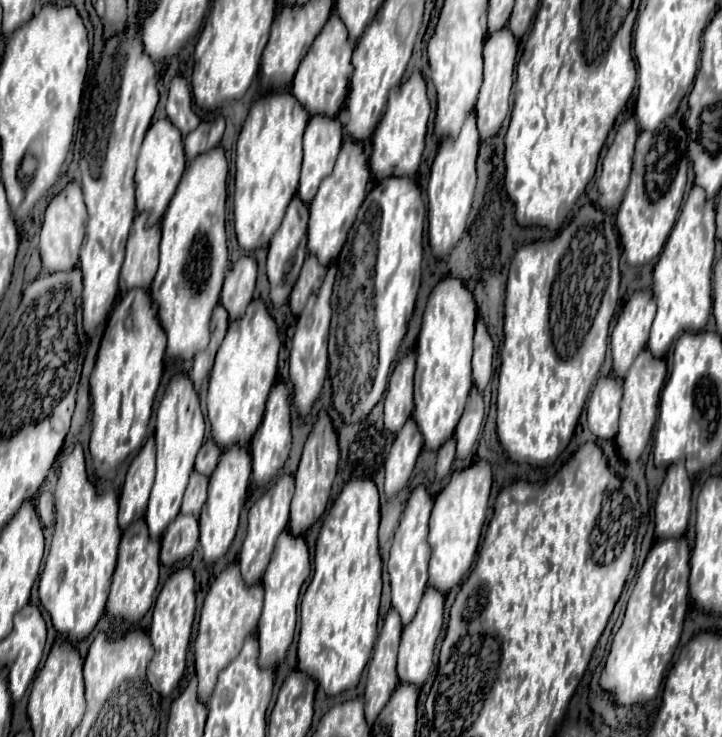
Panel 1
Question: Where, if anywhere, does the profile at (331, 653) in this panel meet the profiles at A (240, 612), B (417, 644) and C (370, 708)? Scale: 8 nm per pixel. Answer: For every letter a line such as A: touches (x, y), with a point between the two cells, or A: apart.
A: apart
B: apart
C: touches (372, 648)

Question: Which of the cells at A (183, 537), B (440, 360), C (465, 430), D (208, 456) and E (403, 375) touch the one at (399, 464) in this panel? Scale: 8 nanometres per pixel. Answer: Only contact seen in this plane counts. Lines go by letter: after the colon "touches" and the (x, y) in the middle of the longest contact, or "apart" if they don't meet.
A: apart
B: touches (419, 429)
C: apart
D: apart
E: touches (403, 425)

